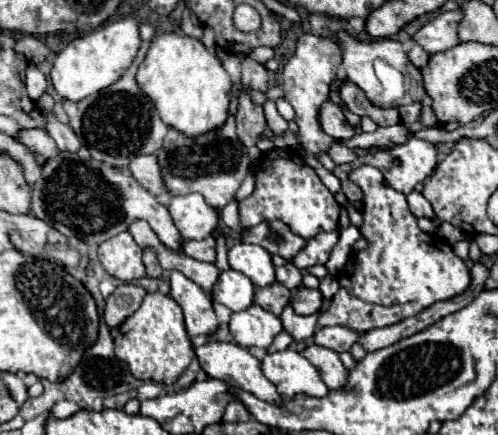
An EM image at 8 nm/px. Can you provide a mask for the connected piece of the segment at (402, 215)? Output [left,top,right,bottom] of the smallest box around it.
[318,166,472,332]

